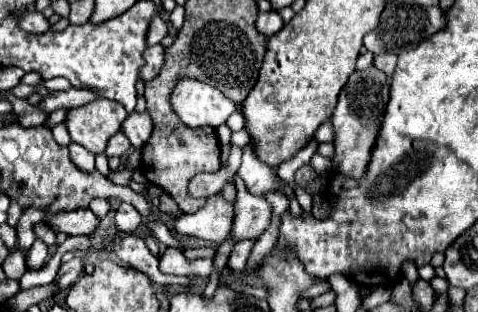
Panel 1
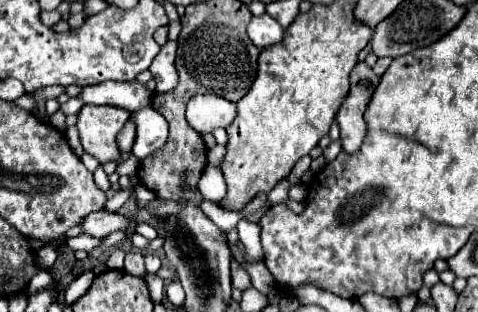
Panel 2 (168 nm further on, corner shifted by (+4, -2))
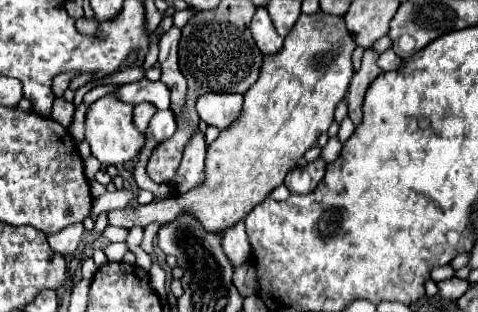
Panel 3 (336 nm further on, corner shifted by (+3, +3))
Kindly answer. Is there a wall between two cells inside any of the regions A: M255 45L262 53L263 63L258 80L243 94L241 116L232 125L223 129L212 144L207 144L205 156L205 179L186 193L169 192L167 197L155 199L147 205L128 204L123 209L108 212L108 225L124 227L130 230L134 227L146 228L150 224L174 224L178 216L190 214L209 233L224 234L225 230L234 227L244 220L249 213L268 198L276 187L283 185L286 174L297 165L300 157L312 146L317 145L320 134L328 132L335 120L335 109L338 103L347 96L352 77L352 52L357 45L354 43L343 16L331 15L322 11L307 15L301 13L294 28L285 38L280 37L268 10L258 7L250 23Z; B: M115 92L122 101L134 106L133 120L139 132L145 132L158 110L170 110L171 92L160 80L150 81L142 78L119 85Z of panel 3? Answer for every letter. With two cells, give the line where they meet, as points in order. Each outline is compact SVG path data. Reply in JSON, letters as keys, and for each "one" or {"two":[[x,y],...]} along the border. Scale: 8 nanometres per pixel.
{"A":{"two":[[284,38],[281,48],[277,52],[264,57]]},"B":{"two":[[134,106],[138,102],[146,101],[158,109]]}}

